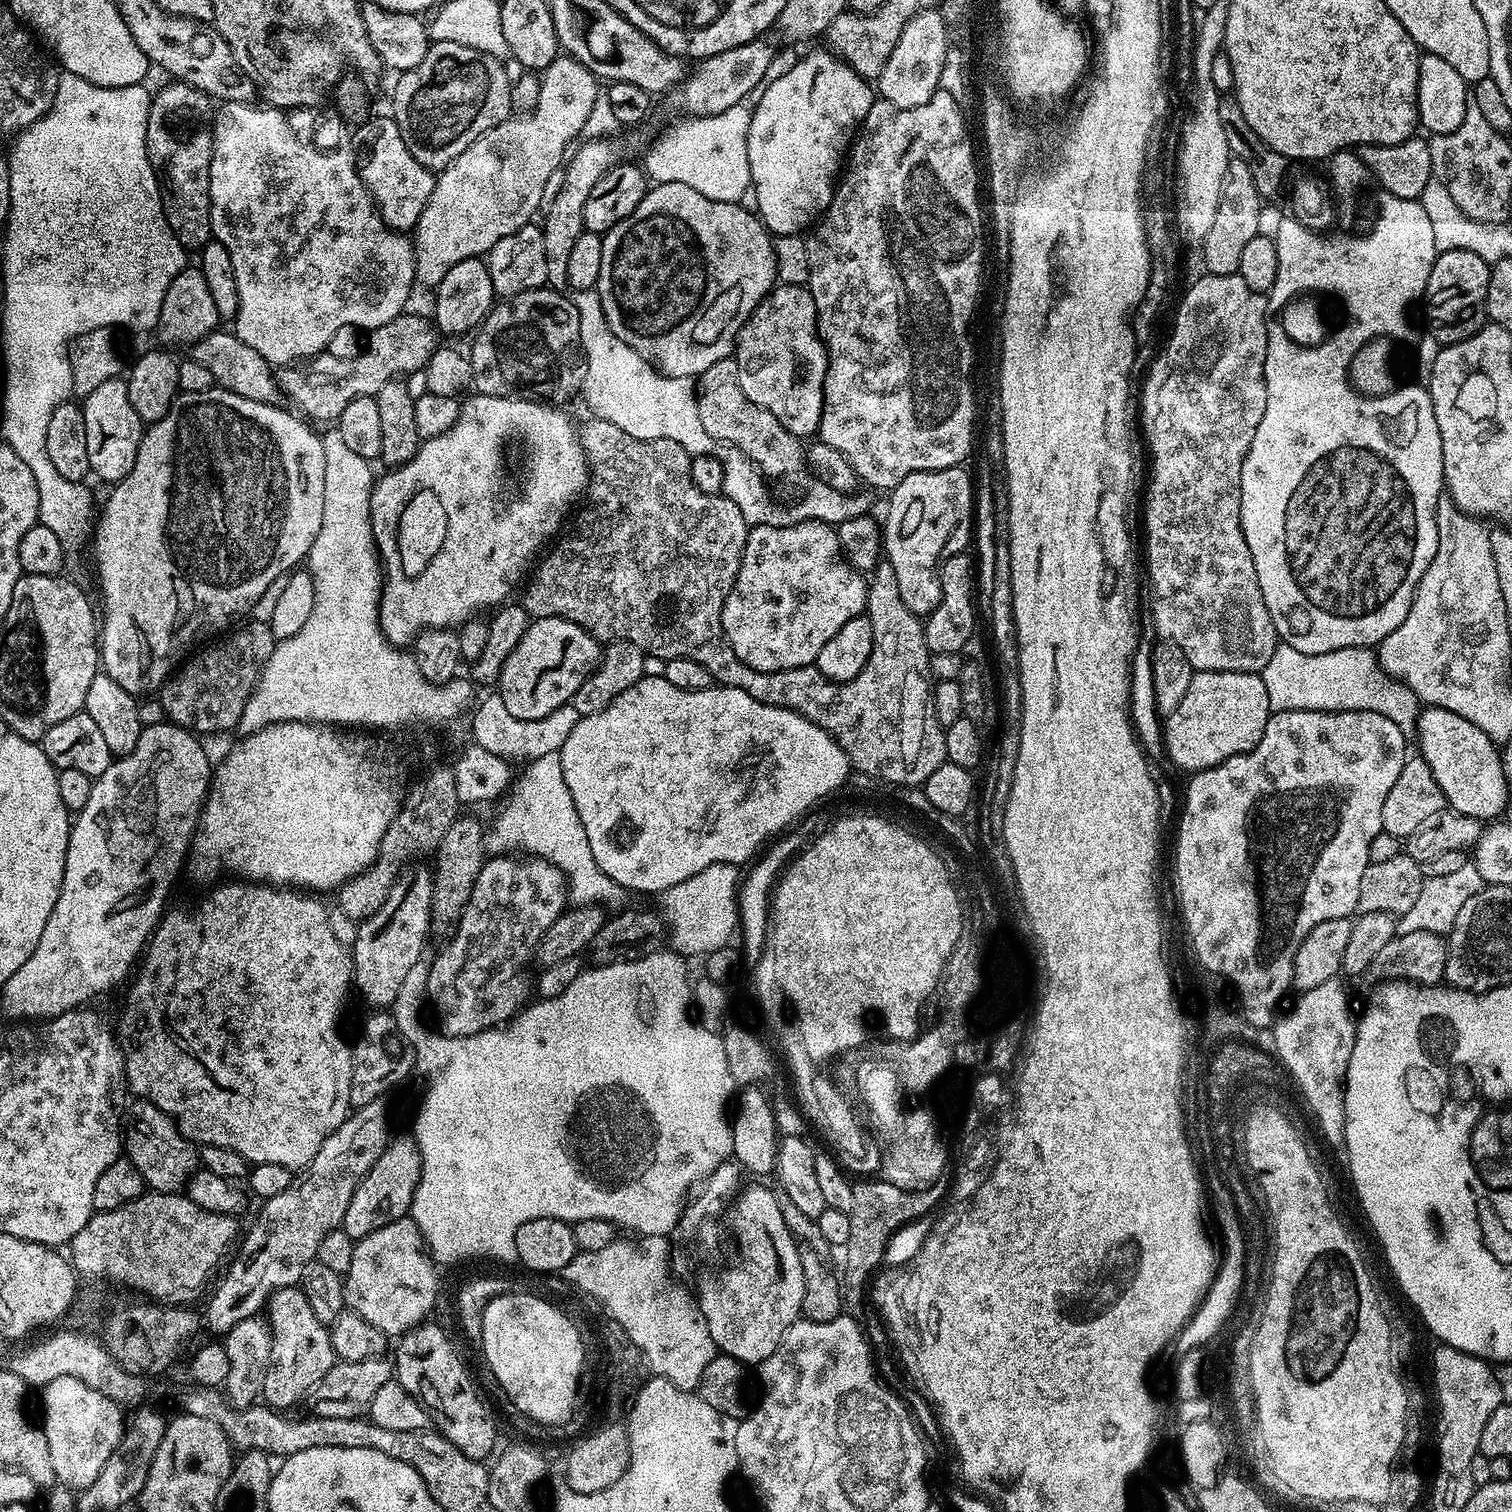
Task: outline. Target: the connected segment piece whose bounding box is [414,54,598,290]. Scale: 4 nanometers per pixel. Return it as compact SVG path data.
M561 54L549 68L543 69L540 82L541 94L538 95L538 104L532 112L513 115L498 126L486 130L486 134L470 142L470 146L466 146L466 150L462 150L462 154L458 154L454 162L439 169L430 202L426 202L426 210L422 210L414 229L417 285L425 284L428 290L435 289L442 278L446 278L450 266L458 266L458 262L463 260L483 257L492 249L494 242L506 238L506 234L514 234L514 230L530 223L536 211L541 211L546 200L544 191L547 190L556 167L558 172L565 163L564 151L567 150L568 143L580 131L587 129L587 120L594 110L598 95L598 80L584 64L567 54Z

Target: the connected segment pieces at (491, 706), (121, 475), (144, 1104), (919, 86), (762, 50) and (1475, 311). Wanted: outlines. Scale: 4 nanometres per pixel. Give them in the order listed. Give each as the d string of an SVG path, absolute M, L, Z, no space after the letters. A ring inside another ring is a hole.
M492 694L482 700L483 698L479 701L480 706L478 704L473 711L473 714L475 713L472 718L473 741L475 745L510 762L537 760L545 754L559 752L581 718L578 710L570 702L563 704L546 718L520 719L510 714L499 694Z
M120 378L102 382L98 390L83 397L82 407L86 426L86 458L90 458L91 475L111 482L124 480L138 458L140 439L146 431L144 421L138 418L134 406L130 406L127 383Z
M136 1098L133 1101L128 1108L128 1120L126 1116L126 1127L122 1132L123 1151L127 1159L140 1170L140 1177L149 1189L171 1192L177 1187L175 1184L183 1185L197 1171L197 1145L180 1135L176 1121L161 1108L149 1100Z
M927 8L902 30L898 42L894 46L894 54L886 62L878 81L878 92L885 100L889 100L899 108L922 106L922 102L930 102L930 98L940 88L940 75L943 74L944 61L949 59L948 27L944 25L944 13L936 8ZM880 87L880 88L879 88Z
M757 38L749 44L719 52L716 56L703 57L699 61L700 68L693 72L691 69L679 85L680 104L685 108L684 112L688 116L706 116L721 114L730 107L743 105L747 96L752 91L755 93L764 84L766 66L770 66L777 51L777 45L767 44L764 38Z
M1450 250L1437 255L1422 297L1428 332L1437 340L1437 345L1447 346L1465 340L1484 327L1489 267L1485 260L1470 250Z

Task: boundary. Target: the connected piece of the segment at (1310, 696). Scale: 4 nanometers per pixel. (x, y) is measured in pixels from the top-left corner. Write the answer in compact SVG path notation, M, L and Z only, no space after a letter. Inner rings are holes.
M1283 642L1277 643L1270 662L1266 662L1262 673L1266 682L1266 694L1270 697L1273 712L1373 712L1390 718L1398 730L1405 734L1416 732L1416 719L1420 717L1422 705L1419 698L1401 680L1389 676L1380 665L1379 655L1372 648L1343 648L1326 654L1302 654Z

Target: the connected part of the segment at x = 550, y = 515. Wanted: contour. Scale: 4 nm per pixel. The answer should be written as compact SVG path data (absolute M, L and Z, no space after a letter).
M511 396L472 397L461 403L458 422L446 430L446 434L438 434L438 438L425 440L420 449L405 464L385 471L385 476L372 485L370 498L370 518L372 519L372 538L376 541L376 550L382 565L382 595L380 598L380 629L391 644L408 646L426 628L455 629L480 614L483 608L495 609L509 599L507 597L521 587L525 579L524 571L533 567L531 556L559 530L564 524L563 512L568 512L572 504L580 500L580 495L590 488L590 465L583 447L578 439L578 428L572 425L565 409L535 400L513 400Z

